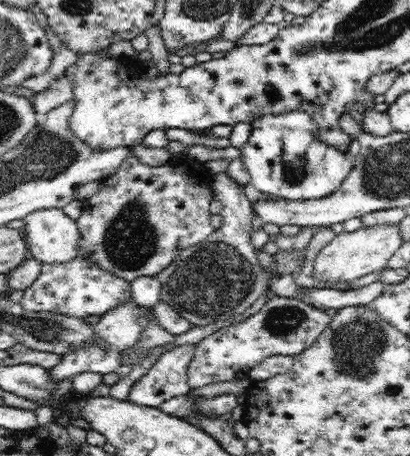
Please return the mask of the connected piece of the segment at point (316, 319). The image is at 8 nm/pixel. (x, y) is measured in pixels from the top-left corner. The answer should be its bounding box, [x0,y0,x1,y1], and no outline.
[187,295,333,390]

